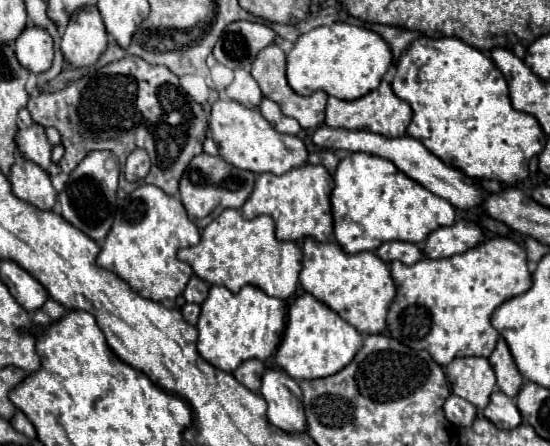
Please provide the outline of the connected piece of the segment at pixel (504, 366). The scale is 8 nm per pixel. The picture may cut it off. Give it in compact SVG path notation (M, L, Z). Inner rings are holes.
M504 338L498 340L496 350L492 352L492 356L490 356L488 360L490 360L490 364L492 364L494 372L496 372L496 378L498 378L496 384L498 384L498 388L500 388L506 396L514 398L514 396L520 392L520 388L522 388L522 384L524 384L524 378L522 378L522 374L518 372L516 364L514 364L514 358L512 358L512 354L510 354Z

